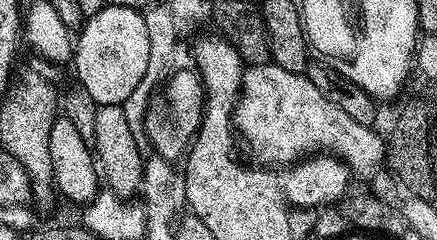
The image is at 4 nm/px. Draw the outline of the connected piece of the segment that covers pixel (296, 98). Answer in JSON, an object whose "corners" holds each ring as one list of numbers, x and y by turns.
{"corners":[[274,63,266,65,250,65,244,70,244,78,240,80,240,98,236,108,232,110,234,129,246,144,252,148,259,164,264,167,287,167,309,155,327,151,333,157,339,157,353,174,372,181,371,192,379,198,388,199,394,186,394,178,387,168,382,167,386,161,386,141,379,137,371,125,357,123,350,119,342,107,330,103,314,83,304,73,286,71,286,67,278,67]]}

